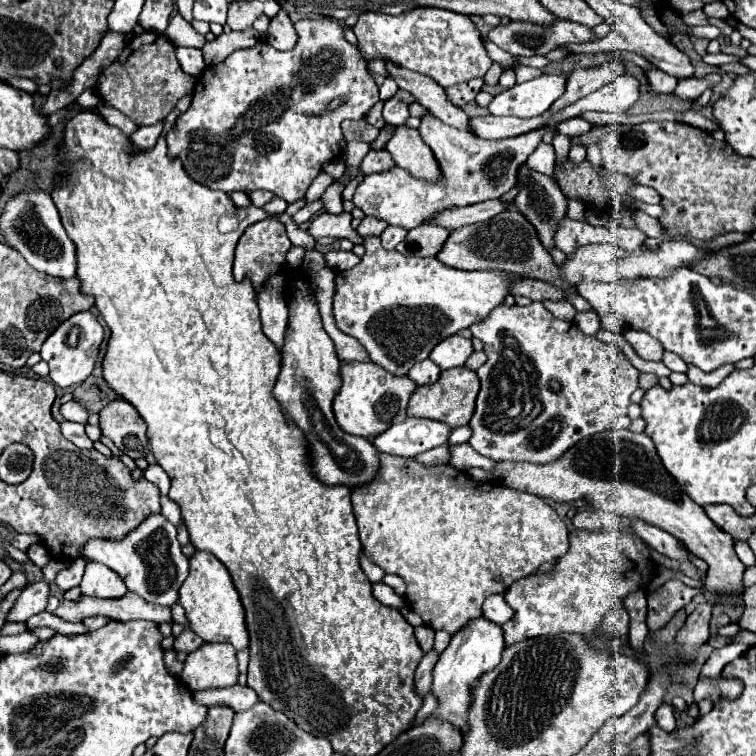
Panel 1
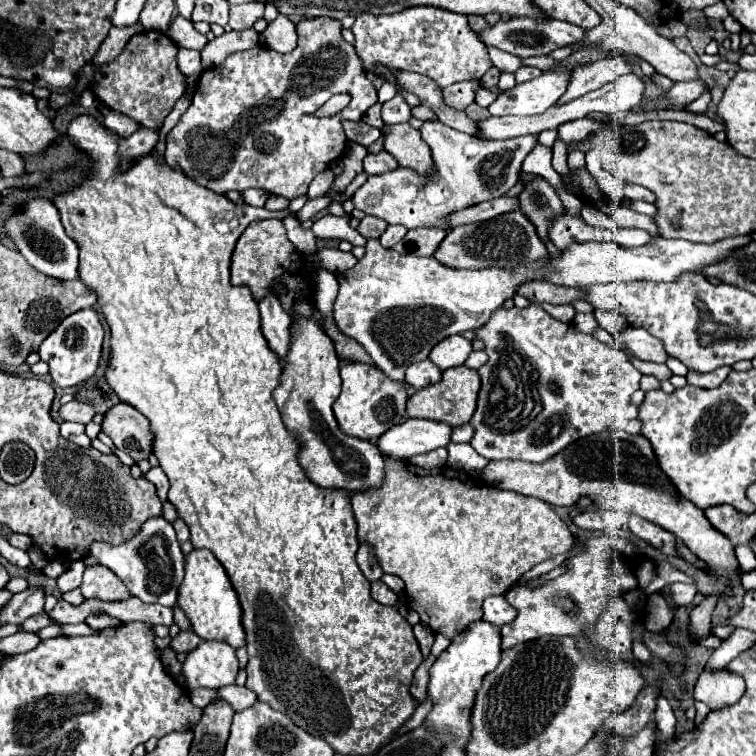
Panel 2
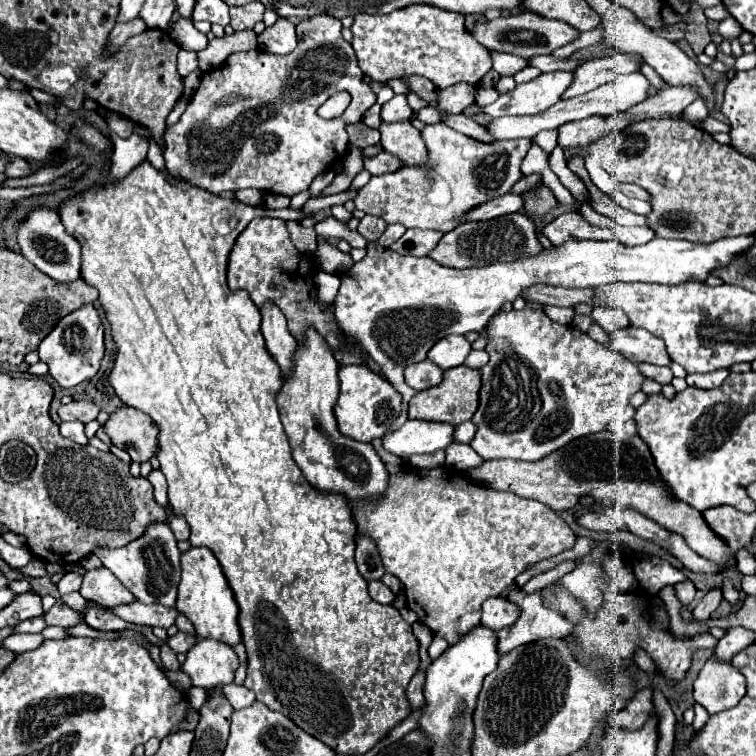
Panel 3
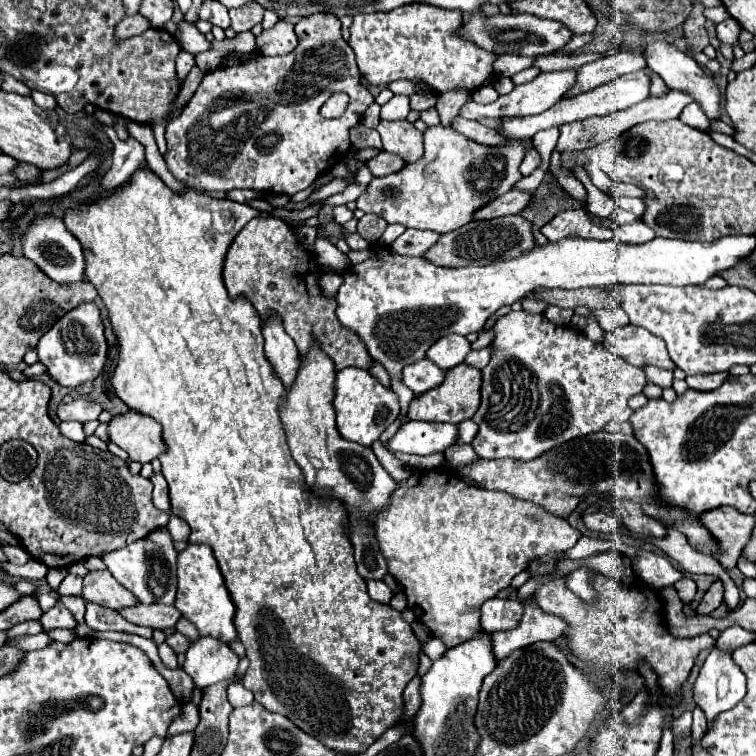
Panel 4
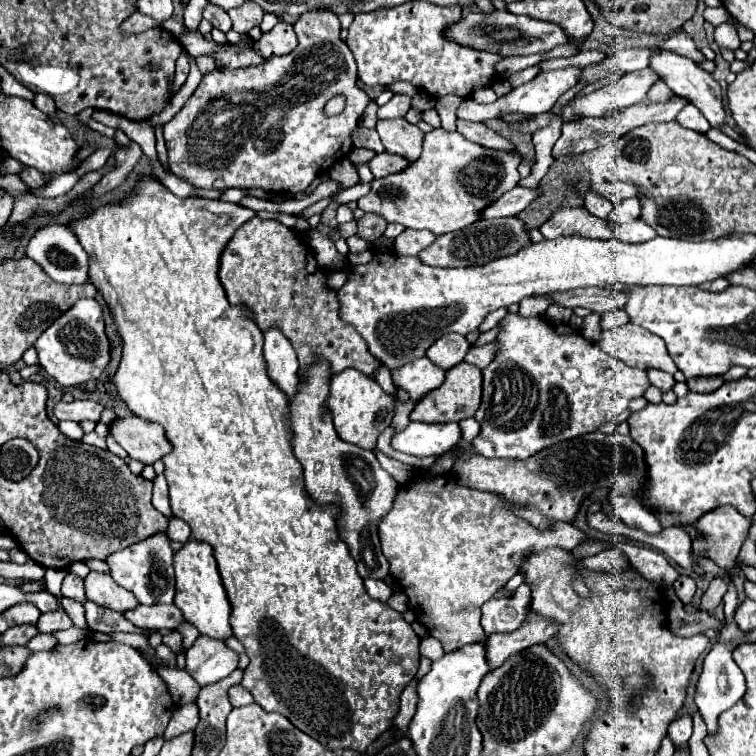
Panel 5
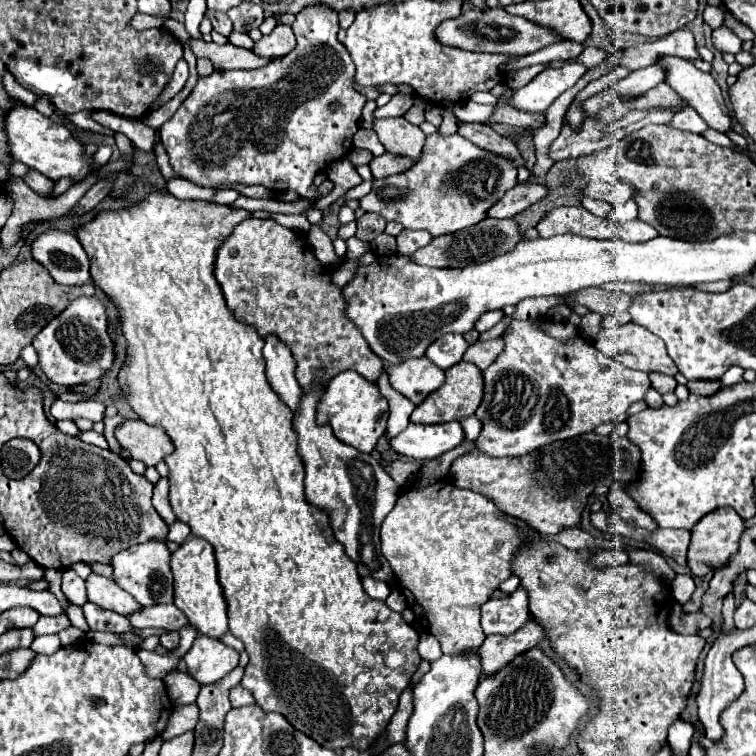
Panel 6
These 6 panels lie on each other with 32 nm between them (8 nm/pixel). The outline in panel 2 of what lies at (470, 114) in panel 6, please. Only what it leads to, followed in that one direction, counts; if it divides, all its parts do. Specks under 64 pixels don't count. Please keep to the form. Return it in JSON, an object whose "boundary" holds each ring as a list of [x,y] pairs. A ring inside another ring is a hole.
{"boundary":[[[554,70],[542,72],[542,76],[516,84],[512,90],[500,92],[500,96],[488,106],[492,116],[536,116],[548,110],[562,96],[568,86],[568,72]]]}

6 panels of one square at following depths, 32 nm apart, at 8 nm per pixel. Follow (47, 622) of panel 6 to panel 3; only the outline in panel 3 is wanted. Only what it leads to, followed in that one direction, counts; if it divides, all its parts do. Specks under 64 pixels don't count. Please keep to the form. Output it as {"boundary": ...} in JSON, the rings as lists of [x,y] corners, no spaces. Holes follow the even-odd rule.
{"boundary":[[[56,602],[54,608],[50,608],[46,614],[46,620],[48,620],[48,626],[62,626],[62,628],[68,628],[68,626],[76,626],[78,622],[84,620],[86,616],[86,610],[84,612],[78,612],[74,608],[70,608],[68,604],[64,602]]]}

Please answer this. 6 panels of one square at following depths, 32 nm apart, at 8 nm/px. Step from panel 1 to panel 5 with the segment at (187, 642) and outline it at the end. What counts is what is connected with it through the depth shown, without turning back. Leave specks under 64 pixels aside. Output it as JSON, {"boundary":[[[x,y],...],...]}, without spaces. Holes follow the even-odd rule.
{"boundary":[[[170,632],[168,636],[164,636],[164,644],[168,648],[172,648],[174,652],[184,652],[184,646],[182,646],[182,634],[180,632]]]}

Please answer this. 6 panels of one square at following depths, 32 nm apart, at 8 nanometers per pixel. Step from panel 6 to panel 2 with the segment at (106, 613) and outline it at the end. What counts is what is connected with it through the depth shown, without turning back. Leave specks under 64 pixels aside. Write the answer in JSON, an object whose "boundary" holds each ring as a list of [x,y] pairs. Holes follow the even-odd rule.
{"boundary":[[[92,614],[86,618],[86,624],[92,628],[92,630],[102,630],[102,628],[108,628],[108,626],[118,626],[122,622],[118,620],[112,620],[112,616],[104,616],[104,614]]]}

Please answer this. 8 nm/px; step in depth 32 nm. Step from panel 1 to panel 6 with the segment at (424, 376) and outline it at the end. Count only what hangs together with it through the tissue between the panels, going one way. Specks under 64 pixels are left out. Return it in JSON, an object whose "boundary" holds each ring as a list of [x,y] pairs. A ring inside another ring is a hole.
{"boundary":[[[426,356],[406,360],[404,364],[388,368],[390,384],[414,404],[420,404],[430,392],[438,390],[444,382],[444,370],[432,364]]]}

